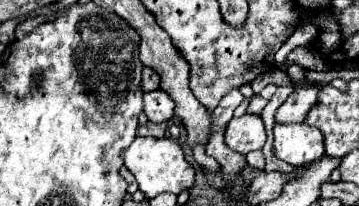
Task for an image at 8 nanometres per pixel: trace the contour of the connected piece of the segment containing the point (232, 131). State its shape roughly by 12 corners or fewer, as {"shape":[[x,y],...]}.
{"shape":[[260,115],[232,117],[224,139],[248,155],[262,149],[266,133]]}

